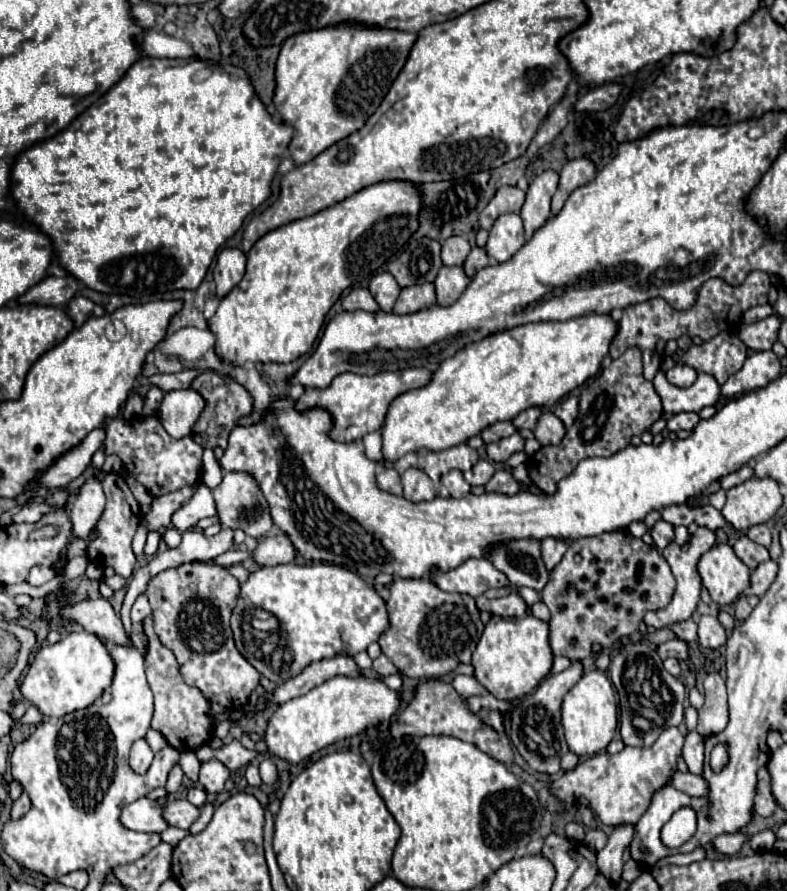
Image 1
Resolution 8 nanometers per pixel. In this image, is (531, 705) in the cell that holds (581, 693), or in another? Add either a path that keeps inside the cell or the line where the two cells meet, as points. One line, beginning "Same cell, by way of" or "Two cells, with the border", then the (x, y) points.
Two cells, with the border (569, 752), (562, 724), (562, 702), (565, 695), (581, 680), (586, 670)

